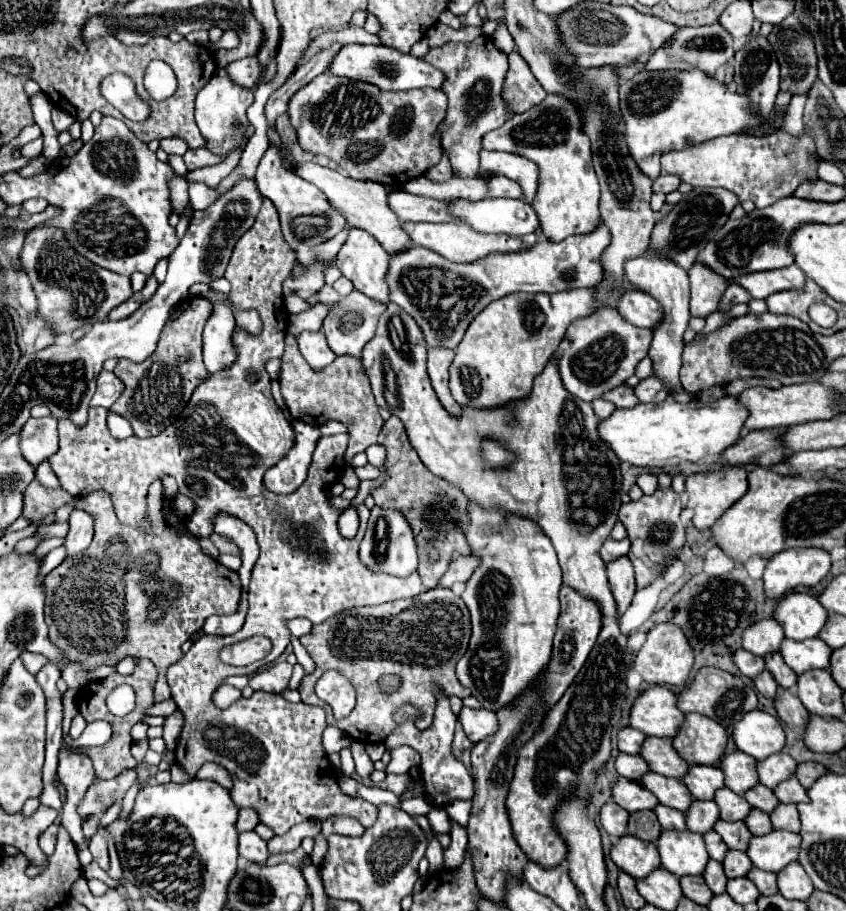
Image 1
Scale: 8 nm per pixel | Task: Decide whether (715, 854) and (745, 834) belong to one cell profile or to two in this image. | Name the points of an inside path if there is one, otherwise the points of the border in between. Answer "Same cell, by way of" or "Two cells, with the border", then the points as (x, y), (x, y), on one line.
Two cells, with the border (713, 829), (718, 834), (720, 834), (721, 839), (724, 840), (724, 842), (728, 845), (729, 850)

